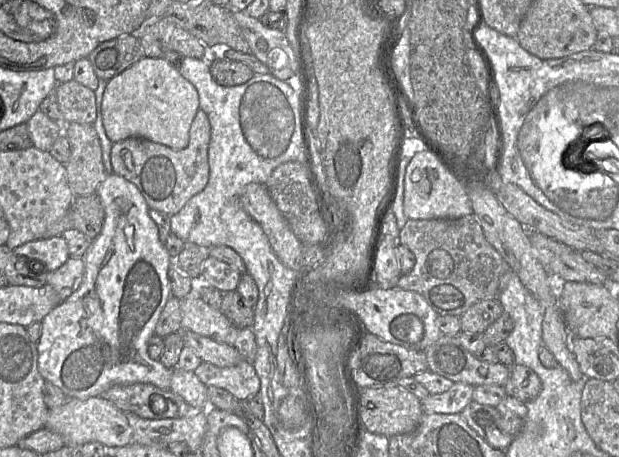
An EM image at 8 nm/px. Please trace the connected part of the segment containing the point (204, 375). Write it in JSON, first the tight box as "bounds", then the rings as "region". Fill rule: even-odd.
{"bounds":[194,359,260,401],"region":[[[242,359],[231,367],[218,367],[208,362],[203,362],[194,371],[197,377],[206,385],[222,388],[231,393],[239,401],[246,401],[260,391],[260,379],[251,361]]]}

